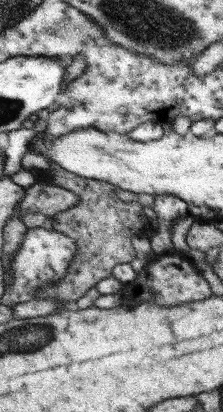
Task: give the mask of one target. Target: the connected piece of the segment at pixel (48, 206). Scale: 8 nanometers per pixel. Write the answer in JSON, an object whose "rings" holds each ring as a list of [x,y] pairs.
{"rings":[[[37,181],[25,190],[17,210],[21,214],[38,212],[48,218],[68,210],[78,202],[78,195],[60,186]]]}

